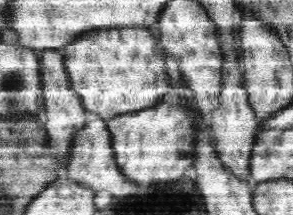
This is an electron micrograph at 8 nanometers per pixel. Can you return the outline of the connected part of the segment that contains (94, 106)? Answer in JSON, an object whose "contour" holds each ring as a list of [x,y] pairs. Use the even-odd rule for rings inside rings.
{"contour":[[[146,28],[94,29],[82,33],[78,39],[64,46],[62,51],[72,90],[81,97],[82,105],[91,116],[96,115],[106,121],[123,113],[156,107],[177,86],[168,71],[165,50],[157,45],[157,38]]]}

